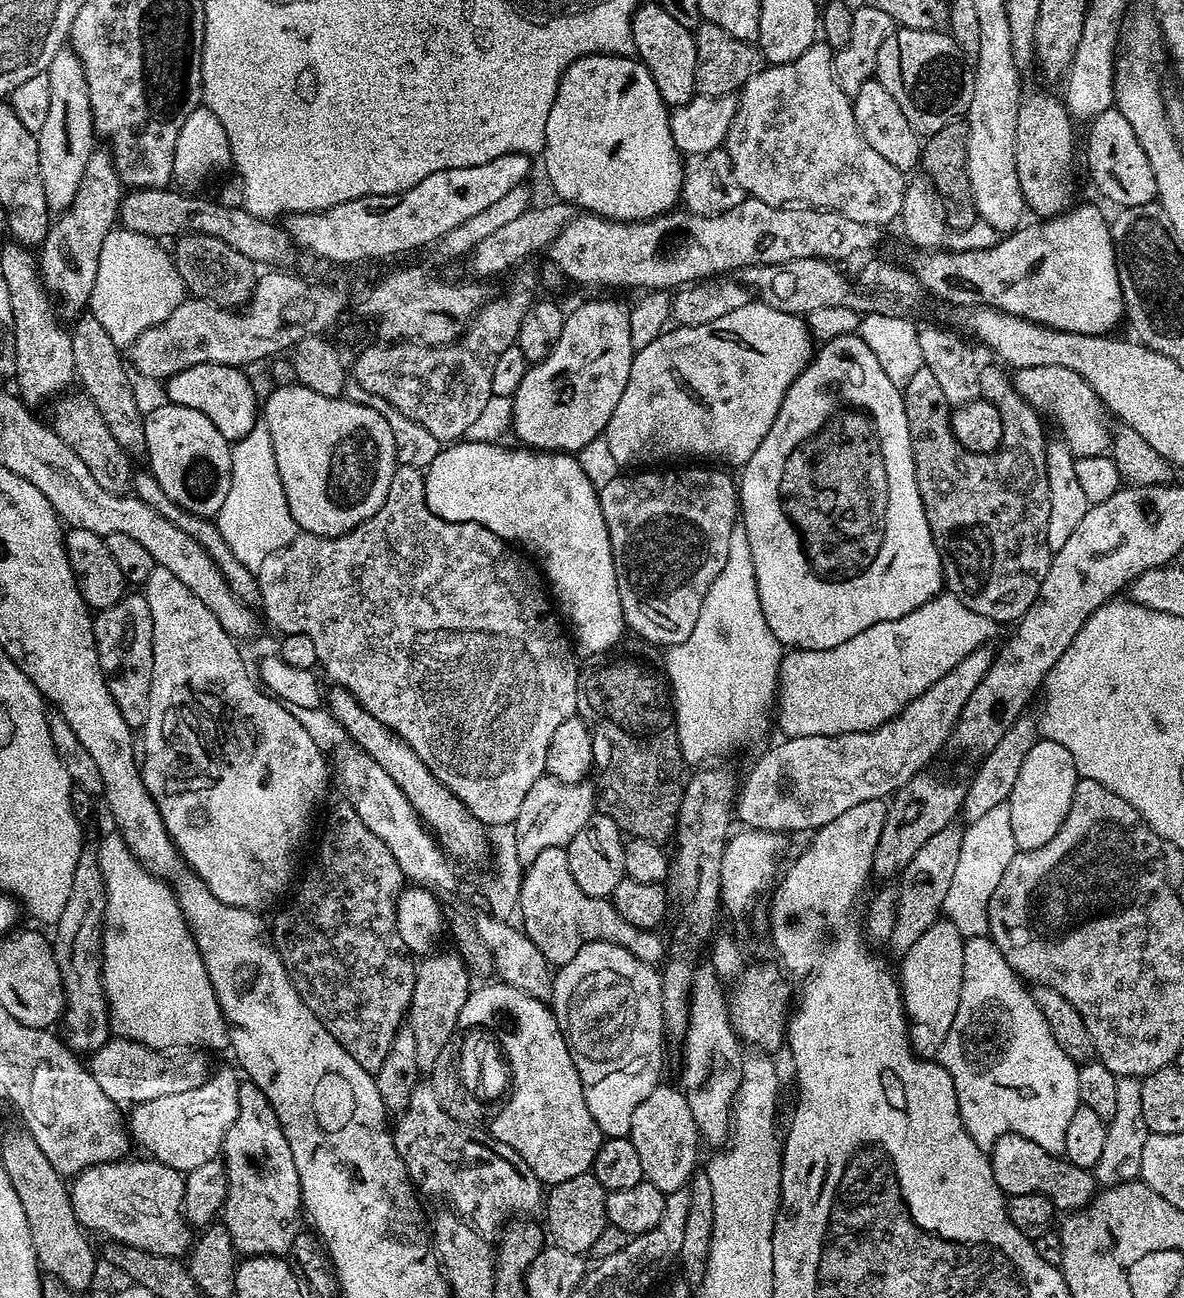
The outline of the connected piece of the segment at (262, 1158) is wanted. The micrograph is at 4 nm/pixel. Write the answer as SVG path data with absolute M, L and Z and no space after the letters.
M244 1082L235 1093L238 1112L226 1130L222 1149L228 1182L222 1222L230 1230L232 1247L241 1257L283 1257L302 1230L300 1179L294 1166L294 1154L290 1154L290 1142L266 1094L251 1082Z

